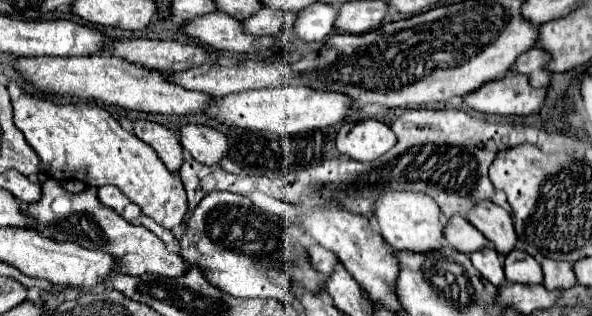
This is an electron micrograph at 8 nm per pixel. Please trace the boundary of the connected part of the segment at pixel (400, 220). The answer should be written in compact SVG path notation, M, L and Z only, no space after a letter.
M384 190L382 196L374 204L374 220L378 222L378 230L382 238L394 250L412 250L412 252L426 252L440 248L442 228L440 222L440 208L430 200L430 196L422 192L410 190Z

